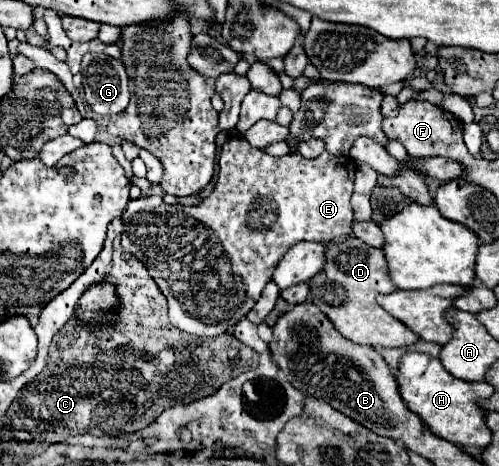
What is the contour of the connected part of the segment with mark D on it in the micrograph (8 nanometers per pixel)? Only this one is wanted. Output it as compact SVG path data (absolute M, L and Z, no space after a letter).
M359 238L327 244L325 266L309 280L309 300L315 302L315 306L335 324L335 328L345 338L353 340L355 344L367 344L371 348L399 348L411 346L419 340L399 320L375 304L377 294L389 294L393 290L395 286L391 284L383 252L363 244Z

